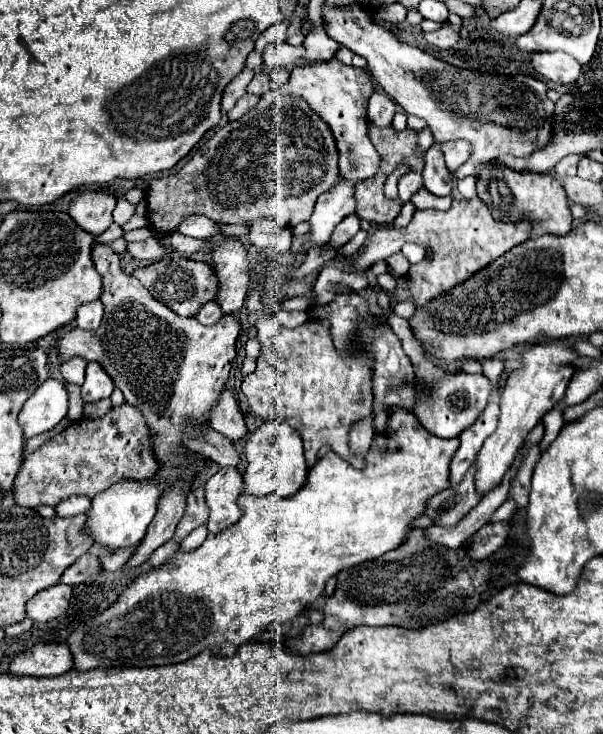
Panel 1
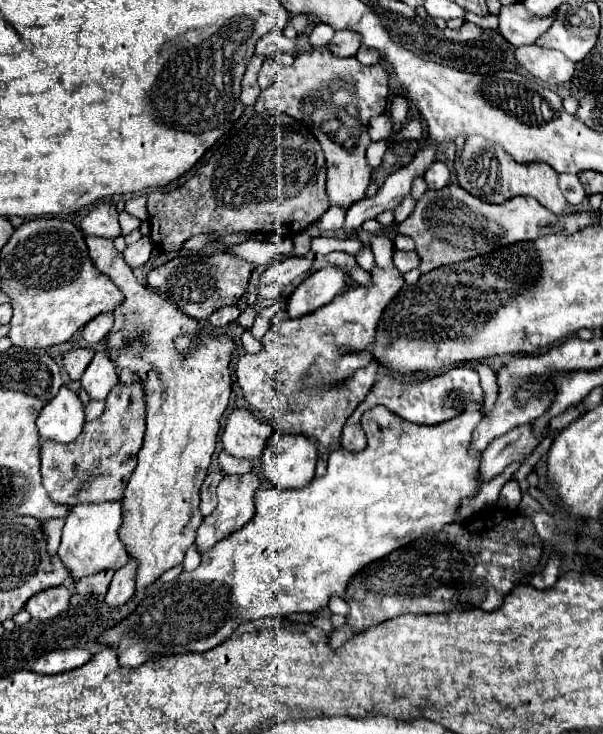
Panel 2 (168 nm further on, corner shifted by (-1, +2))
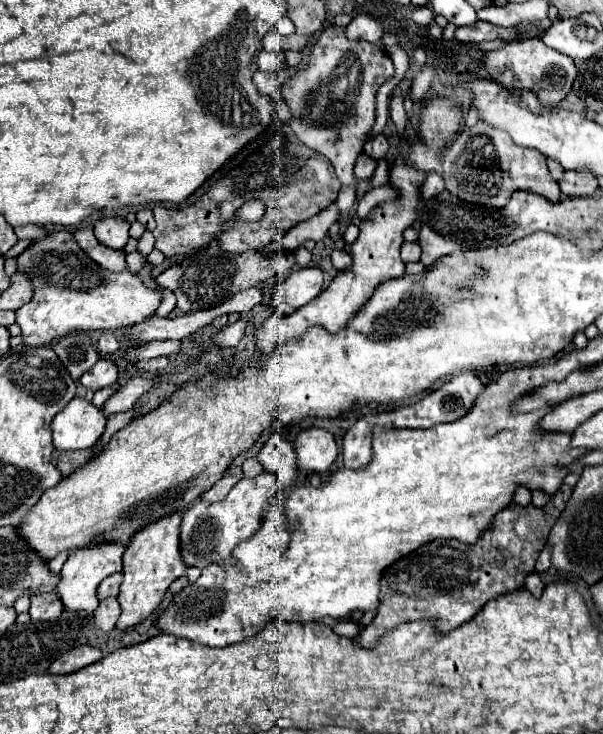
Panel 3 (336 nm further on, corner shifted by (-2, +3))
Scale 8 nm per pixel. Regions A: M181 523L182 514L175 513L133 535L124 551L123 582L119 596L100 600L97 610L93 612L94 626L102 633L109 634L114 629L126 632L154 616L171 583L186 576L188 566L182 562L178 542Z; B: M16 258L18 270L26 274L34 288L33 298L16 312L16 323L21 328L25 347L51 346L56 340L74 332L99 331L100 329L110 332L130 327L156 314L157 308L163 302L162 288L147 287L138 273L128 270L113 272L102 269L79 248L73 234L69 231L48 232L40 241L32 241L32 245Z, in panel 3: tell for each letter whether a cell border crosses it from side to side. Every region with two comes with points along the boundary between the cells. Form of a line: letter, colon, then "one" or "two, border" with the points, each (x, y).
A: two, border (118, 597), (120, 612), (115, 628)
B: one

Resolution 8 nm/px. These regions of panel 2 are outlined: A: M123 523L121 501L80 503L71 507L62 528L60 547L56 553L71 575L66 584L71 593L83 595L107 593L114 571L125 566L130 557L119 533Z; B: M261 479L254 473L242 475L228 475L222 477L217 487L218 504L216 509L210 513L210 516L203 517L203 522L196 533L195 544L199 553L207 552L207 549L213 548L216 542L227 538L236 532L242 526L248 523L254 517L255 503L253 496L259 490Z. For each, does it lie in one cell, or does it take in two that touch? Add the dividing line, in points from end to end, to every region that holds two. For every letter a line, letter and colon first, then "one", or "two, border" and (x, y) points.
A: two, border (115, 570), (110, 568), (100, 569), (71, 579)
B: one

